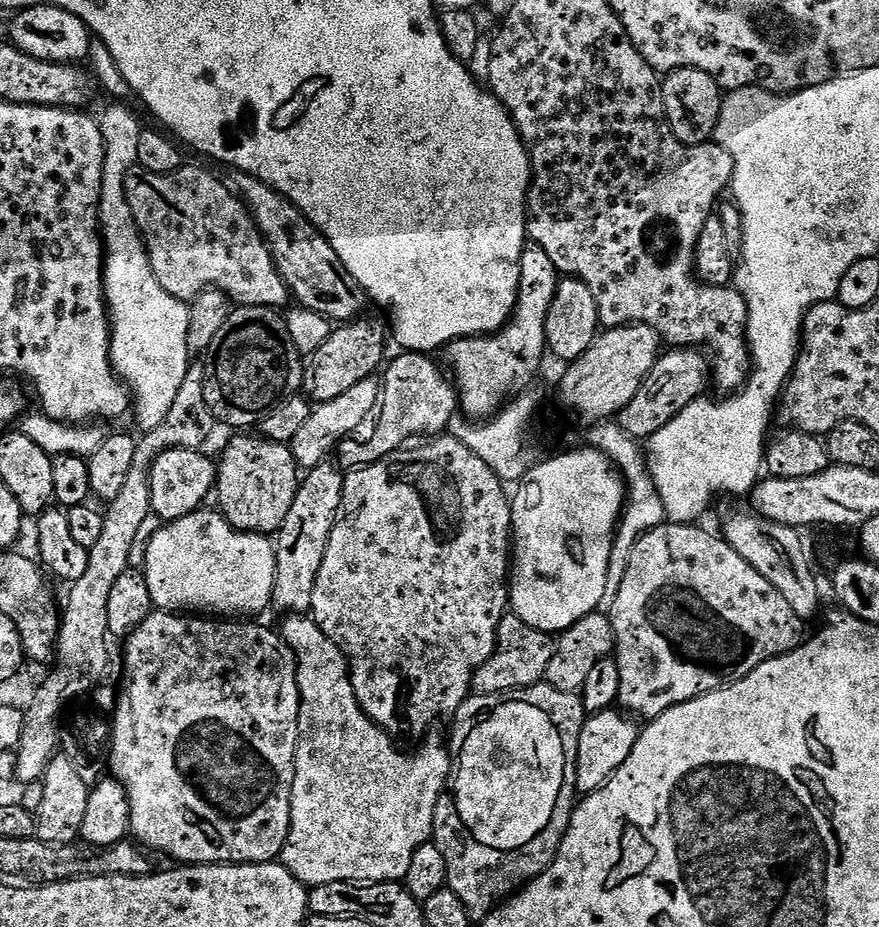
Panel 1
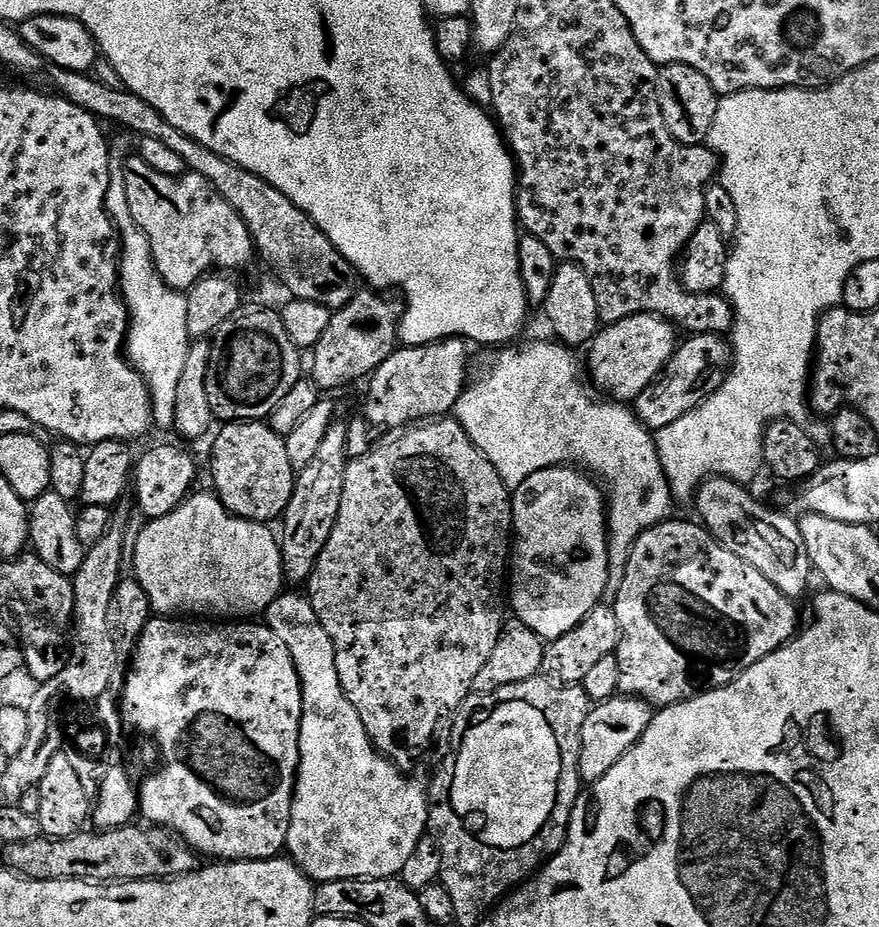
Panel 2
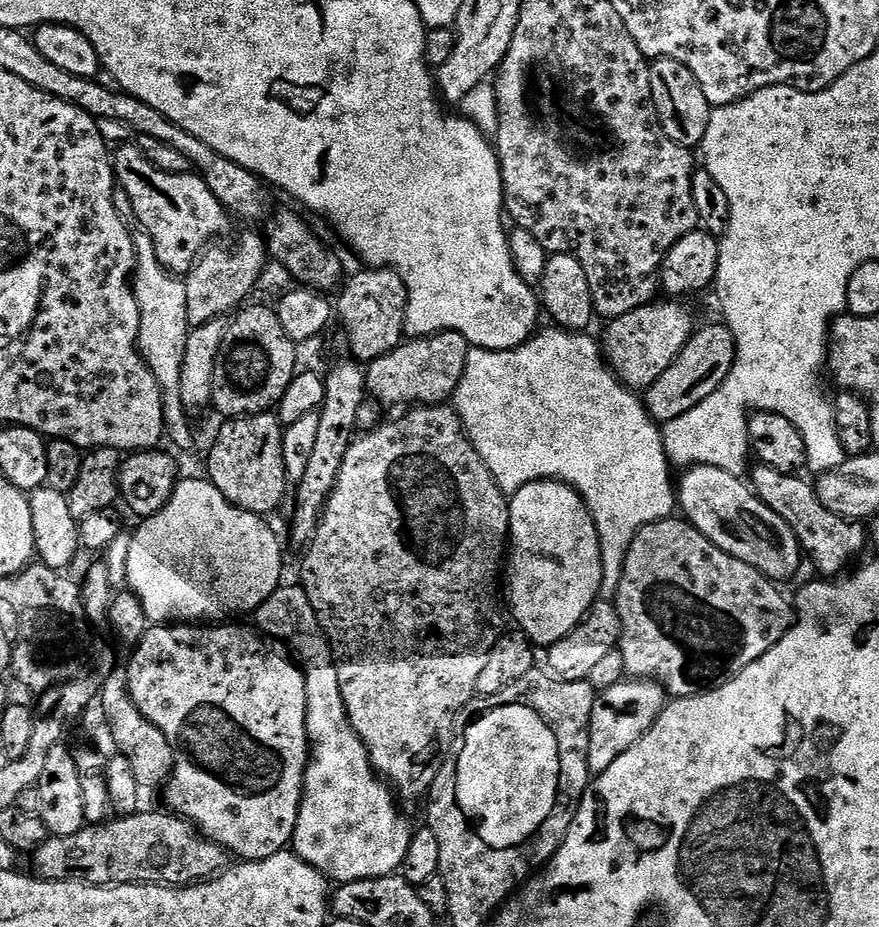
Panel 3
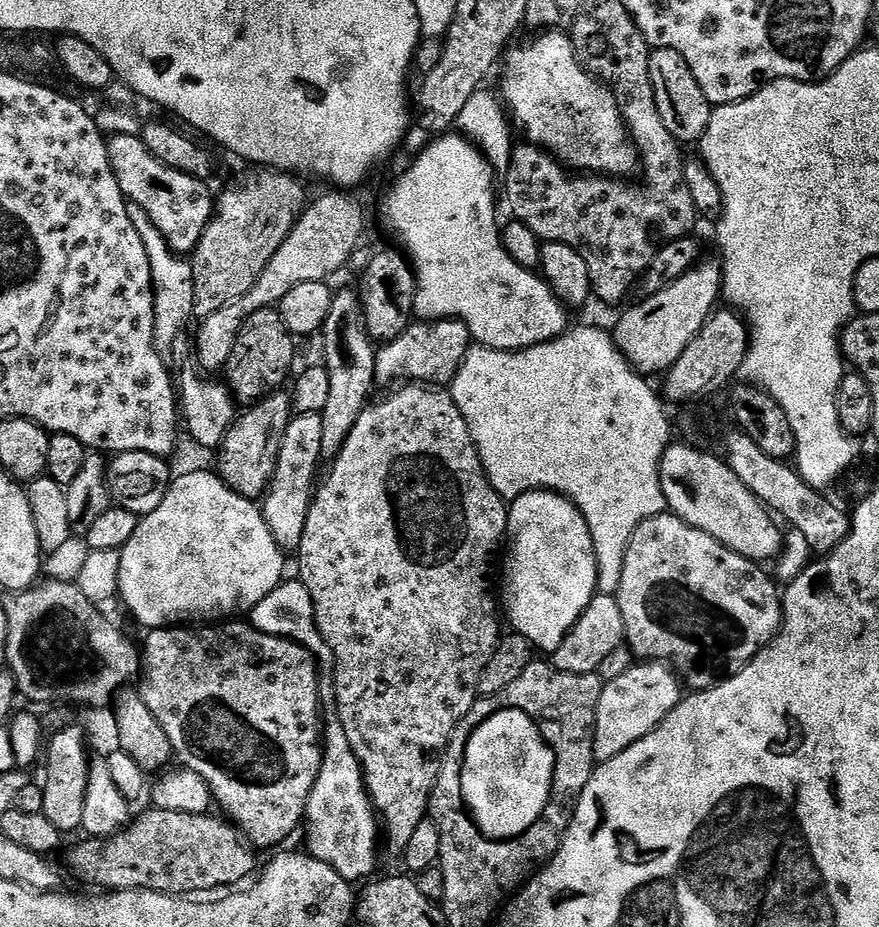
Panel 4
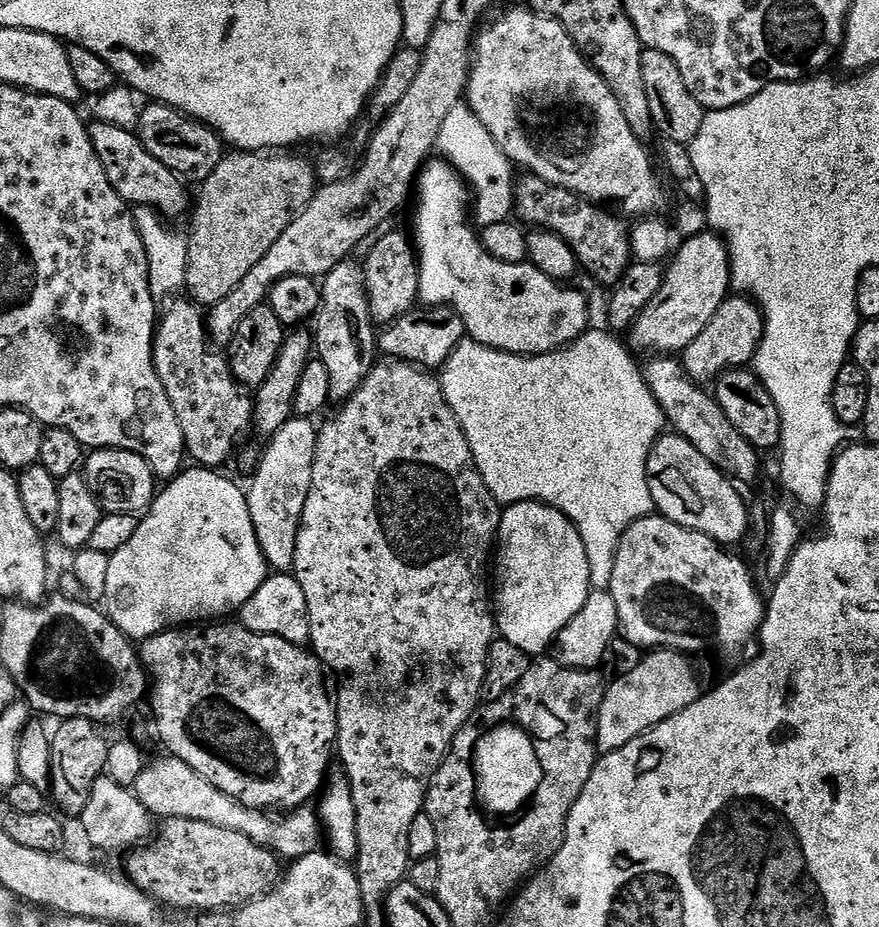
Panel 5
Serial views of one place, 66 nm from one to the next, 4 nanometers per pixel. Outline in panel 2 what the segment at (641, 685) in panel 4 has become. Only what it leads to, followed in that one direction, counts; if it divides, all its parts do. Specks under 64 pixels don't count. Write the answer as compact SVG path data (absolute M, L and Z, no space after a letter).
M617 694L611 700L604 700L589 711L582 729L580 760L581 781L591 782L602 778L642 738L654 715L653 705L637 696Z

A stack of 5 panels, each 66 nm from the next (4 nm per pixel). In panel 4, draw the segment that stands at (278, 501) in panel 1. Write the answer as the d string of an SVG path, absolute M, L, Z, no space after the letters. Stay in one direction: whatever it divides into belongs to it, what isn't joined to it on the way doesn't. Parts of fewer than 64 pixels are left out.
M277 390L251 405L249 412L241 411L228 427L226 438L220 443L220 468L218 475L226 486L230 486L247 500L256 500L269 491L272 476L276 473L276 458L280 453L282 434L292 412L292 397L287 391Z

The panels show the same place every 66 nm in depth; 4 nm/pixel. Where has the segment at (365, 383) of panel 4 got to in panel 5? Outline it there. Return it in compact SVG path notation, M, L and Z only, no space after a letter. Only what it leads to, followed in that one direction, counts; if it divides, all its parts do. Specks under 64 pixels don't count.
M359 259L344 260L323 277L315 324L314 356L322 362L322 366L326 366L330 374L330 401L339 406L353 396L362 382L366 382L378 360L378 332L368 309L364 265Z

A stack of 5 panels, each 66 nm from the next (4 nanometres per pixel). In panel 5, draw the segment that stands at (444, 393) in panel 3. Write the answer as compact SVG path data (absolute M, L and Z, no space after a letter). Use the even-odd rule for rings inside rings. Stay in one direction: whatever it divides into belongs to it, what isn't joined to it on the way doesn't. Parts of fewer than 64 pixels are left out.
M417 306L402 314L379 333L378 348L385 357L404 360L425 370L443 369L444 363L466 339L462 318L447 306ZM385 352L385 353L384 353Z

